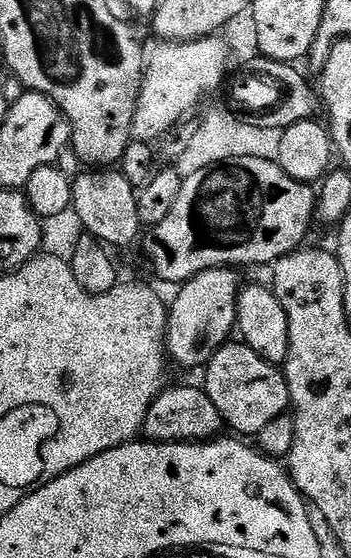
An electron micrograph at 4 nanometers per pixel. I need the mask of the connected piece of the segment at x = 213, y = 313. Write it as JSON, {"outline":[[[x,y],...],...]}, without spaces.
{"outline":[[[232,268],[208,269],[199,275],[192,277],[190,281],[184,282],[174,299],[173,305],[168,306],[169,323],[165,326],[165,347],[170,362],[182,365],[185,369],[197,369],[208,365],[215,355],[215,351],[230,340],[229,332],[234,332],[237,324],[236,303],[237,294],[240,293],[242,282],[237,282],[237,277]]]}

